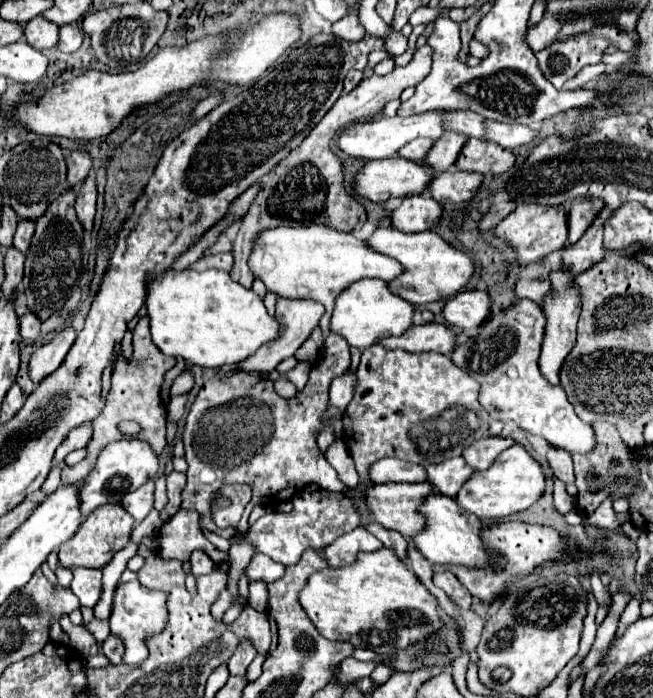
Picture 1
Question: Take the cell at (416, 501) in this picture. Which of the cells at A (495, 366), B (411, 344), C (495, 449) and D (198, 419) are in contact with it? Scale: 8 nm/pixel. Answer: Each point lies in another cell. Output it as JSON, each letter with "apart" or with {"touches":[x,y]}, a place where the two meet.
{"A":"apart","B":"apart","C":"apart","D":{"touches":[368,510]}}

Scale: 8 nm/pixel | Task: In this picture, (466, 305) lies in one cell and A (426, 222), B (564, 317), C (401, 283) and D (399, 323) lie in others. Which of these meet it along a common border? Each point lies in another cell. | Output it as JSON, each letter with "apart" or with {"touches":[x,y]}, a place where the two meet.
{"A":"apart","B":"apart","C":{"touches":[454,295]},"D":"apart"}

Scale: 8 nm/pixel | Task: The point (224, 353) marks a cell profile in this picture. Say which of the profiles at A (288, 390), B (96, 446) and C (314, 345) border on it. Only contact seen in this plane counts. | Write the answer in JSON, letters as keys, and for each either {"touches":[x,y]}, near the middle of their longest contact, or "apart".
{"A":"apart","B":{"touches":[153,340]},"C":"apart"}

